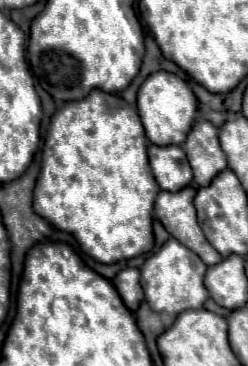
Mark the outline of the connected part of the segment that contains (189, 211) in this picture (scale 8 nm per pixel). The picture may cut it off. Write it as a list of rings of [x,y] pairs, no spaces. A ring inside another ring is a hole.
[[[187,186],[179,192],[159,192],[155,200],[155,218],[165,226],[165,230],[177,238],[183,246],[189,246],[207,266],[221,262],[221,254],[205,242],[201,228],[197,226],[197,216],[193,210],[193,190],[197,186]]]

